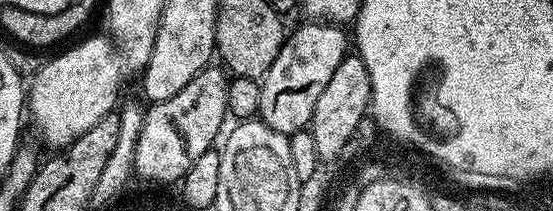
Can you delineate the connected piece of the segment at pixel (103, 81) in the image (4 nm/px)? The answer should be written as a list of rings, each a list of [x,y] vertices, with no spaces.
[[[106,36],[103,37],[87,37],[72,49],[64,48],[59,51],[64,53],[45,62],[39,74],[29,81],[29,92],[25,97],[29,121],[35,124],[39,132],[38,140],[46,148],[48,145],[51,151],[66,149],[81,135],[85,135],[93,123],[101,123],[101,119],[116,108],[121,62],[114,44]]]

